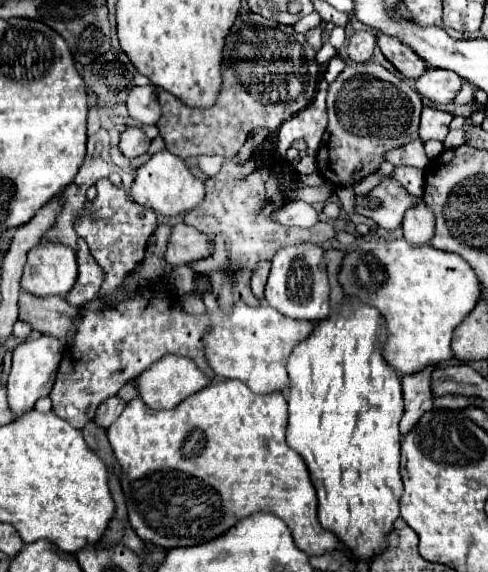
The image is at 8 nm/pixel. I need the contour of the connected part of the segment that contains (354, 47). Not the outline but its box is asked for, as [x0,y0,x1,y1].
[347,31,377,63]

